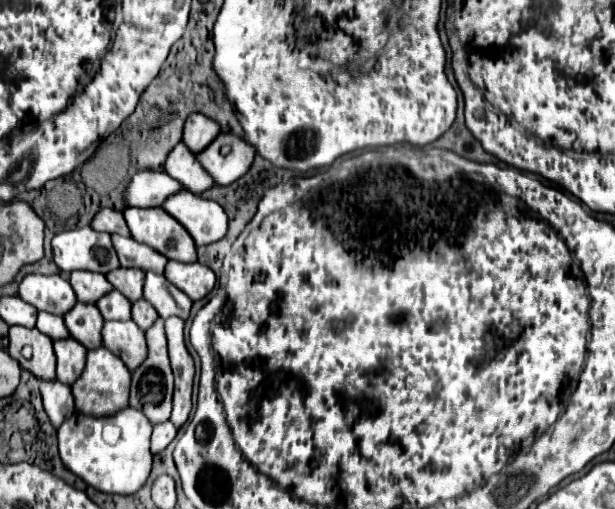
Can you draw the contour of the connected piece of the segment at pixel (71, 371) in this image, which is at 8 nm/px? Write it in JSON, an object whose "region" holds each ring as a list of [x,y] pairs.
{"region":[[[68,338],[68,340],[56,340],[54,342],[54,352],[56,352],[56,358],[58,358],[56,378],[60,382],[72,386],[74,380],[84,370],[86,348],[80,342],[76,342],[74,338]]]}

